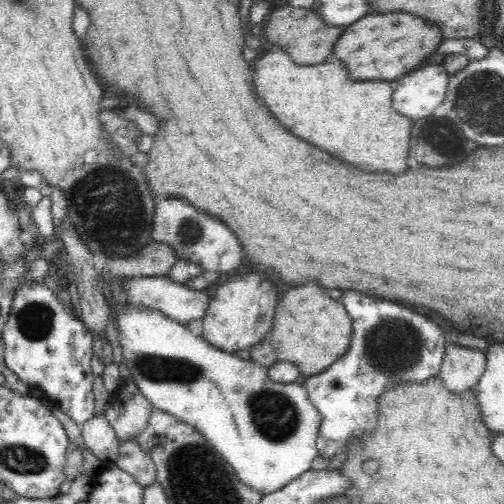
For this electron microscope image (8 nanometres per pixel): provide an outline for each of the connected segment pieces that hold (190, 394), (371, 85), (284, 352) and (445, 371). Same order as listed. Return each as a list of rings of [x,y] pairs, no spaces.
[[[126,296],[114,300],[114,306],[110,306],[109,310],[116,319],[114,324],[122,346],[121,363],[126,364],[129,377],[137,384],[144,398],[154,409],[167,411],[200,432],[236,471],[242,484],[266,496],[311,469],[314,458],[319,455],[317,434],[321,416],[303,385],[273,381],[264,366],[217,349],[206,342],[203,335],[194,335],[185,325],[156,309],[128,303]]]
[[[278,47],[256,60],[252,76],[256,92],[266,102],[270,112],[280,120],[286,130],[292,130],[292,134],[300,136],[302,140],[308,140],[326,152],[338,152],[342,160],[366,172],[388,170],[398,174],[406,168],[412,122],[394,110],[393,85],[390,82],[351,80],[347,67],[340,60],[331,59],[323,64],[301,66],[295,64],[290,56]]]
[[[308,280],[304,286],[288,290],[279,299],[268,334],[278,361],[291,362],[305,377],[326,370],[346,352],[352,338],[352,320],[344,306],[332,300],[322,286]]]
[[[448,340],[438,376],[444,386],[454,393],[472,389],[477,394],[477,384],[485,371],[486,362],[484,352],[479,349],[464,347]]]

